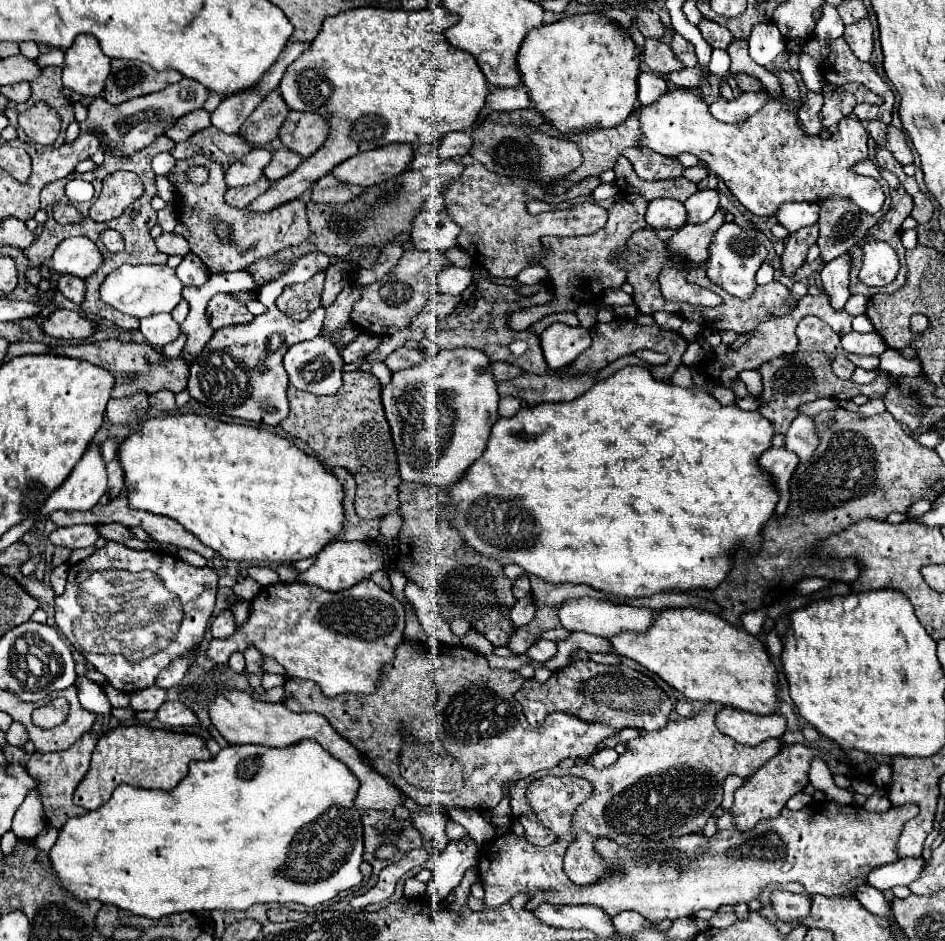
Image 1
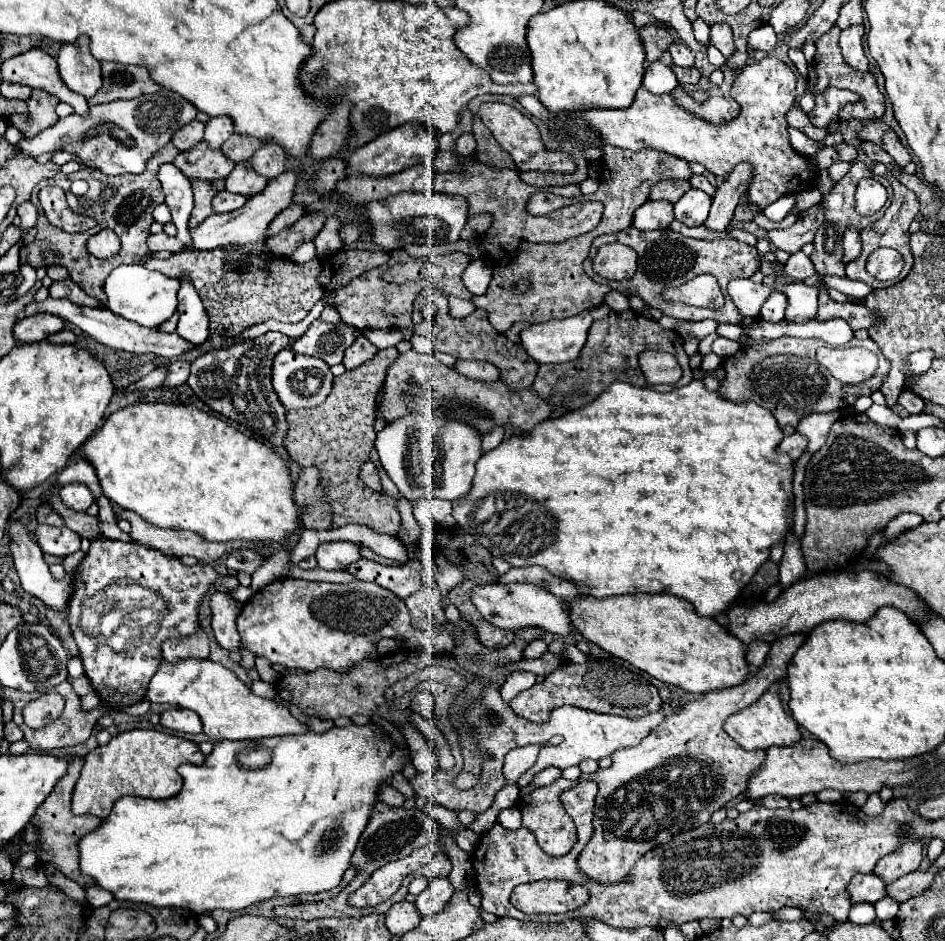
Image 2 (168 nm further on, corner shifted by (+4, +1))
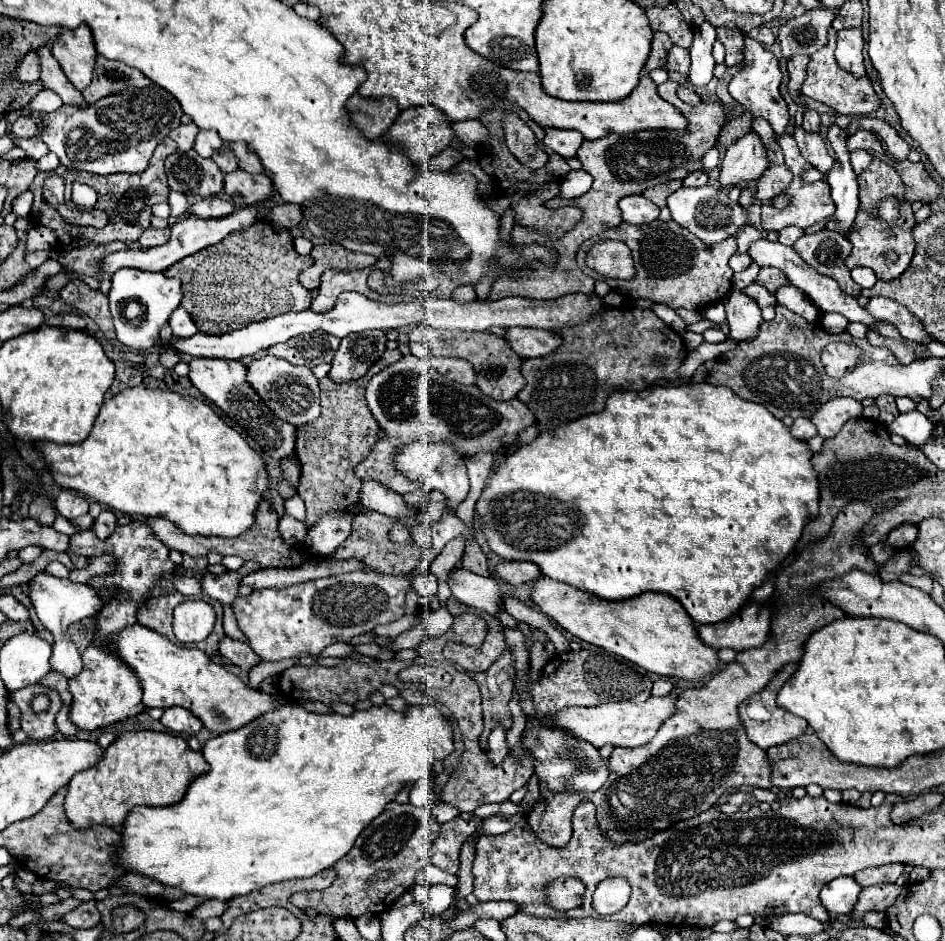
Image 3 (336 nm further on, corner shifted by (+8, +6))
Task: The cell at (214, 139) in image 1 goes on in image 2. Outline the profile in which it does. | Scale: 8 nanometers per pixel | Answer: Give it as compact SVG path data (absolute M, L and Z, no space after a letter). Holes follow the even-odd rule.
M204 141L198 143L198 147L190 151L182 151L176 159L174 165L192 181L192 179L202 179L202 181L218 181L226 179L228 173L234 169L226 157L222 157L222 151L214 153Z

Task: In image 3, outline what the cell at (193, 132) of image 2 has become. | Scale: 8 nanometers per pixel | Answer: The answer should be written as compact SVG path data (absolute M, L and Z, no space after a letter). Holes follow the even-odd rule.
M190 122L190 124L180 124L178 128L174 128L172 132L170 132L170 138L178 144L178 150L190 150L192 146L194 146L194 138L196 138L196 134L200 132L200 128L194 124L194 122Z

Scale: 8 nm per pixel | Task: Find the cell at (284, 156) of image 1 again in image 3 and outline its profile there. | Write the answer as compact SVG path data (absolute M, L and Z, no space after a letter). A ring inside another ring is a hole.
M234 142L234 144L232 144L232 150L234 150L234 154L236 154L236 158L238 158L238 164L240 164L242 170L246 170L246 172L250 172L250 174L262 174L262 172L264 172L262 162L250 152L250 148L246 148L246 144Z

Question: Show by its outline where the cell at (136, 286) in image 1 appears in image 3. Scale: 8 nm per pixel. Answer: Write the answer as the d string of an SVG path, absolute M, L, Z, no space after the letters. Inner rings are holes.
M120 268L114 272L112 288L108 292L110 312L114 318L116 338L136 350L148 350L156 344L160 328L168 322L172 310L182 300L180 280L166 278L162 272L144 272L136 268Z

